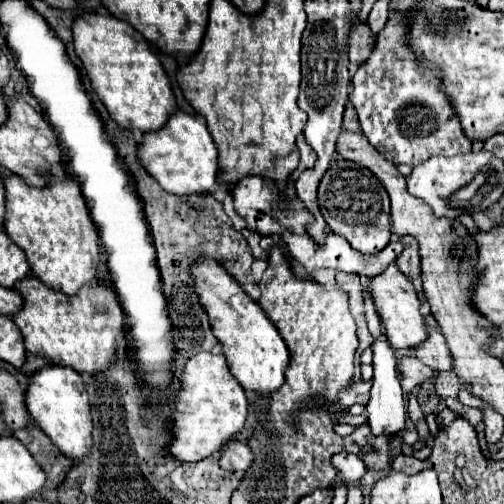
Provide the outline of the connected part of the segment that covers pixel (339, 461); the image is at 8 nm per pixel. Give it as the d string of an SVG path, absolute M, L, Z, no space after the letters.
M338 452L338 454L334 454L332 464L334 464L334 468L338 470L340 482L344 482L346 486L356 484L356 482L362 480L362 476L366 474L364 462L362 462L358 456L348 454L348 452Z

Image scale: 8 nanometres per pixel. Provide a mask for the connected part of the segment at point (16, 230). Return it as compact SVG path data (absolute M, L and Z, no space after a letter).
M20 176L4 180L6 188L6 234L26 252L32 274L46 286L76 294L80 286L96 286L96 266L100 262L98 232L92 224L84 196L76 180L60 180L52 176L46 188L38 190L28 186Z

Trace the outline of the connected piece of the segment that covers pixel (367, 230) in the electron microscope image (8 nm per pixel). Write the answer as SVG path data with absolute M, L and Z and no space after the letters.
M348 160L334 162L320 182L318 204L330 230L344 236L354 250L376 254L390 242L390 200L380 180L368 168Z

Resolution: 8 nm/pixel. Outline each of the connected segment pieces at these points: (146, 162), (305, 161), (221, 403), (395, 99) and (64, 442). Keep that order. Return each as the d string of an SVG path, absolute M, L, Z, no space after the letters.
M176 112L172 120L160 132L144 134L144 142L138 148L142 166L156 182L170 194L190 196L190 194L208 194L218 184L218 148L200 118L194 118L186 112Z
M298 140L298 150L300 150L300 166L302 168L312 168L316 162L316 152L308 146L306 140Z
M198 352L186 362L182 374L182 392L176 394L174 410L174 440L170 454L178 460L196 462L216 454L226 442L238 434L248 416L248 402L244 388L230 374L224 354Z
M390 10L384 30L376 36L376 46L370 58L354 74L354 90L350 102L358 110L360 128L368 142L386 160L408 166L418 166L434 154L456 156L470 152L472 142L464 136L462 126L440 90L438 74L428 74L428 68L410 52L406 40L406 24L398 10Z
M46 366L36 374L32 374L30 384L26 388L26 404L32 418L42 428L42 432L66 458L80 462L90 454L92 416L90 416L90 404L84 382L76 370L62 366Z

